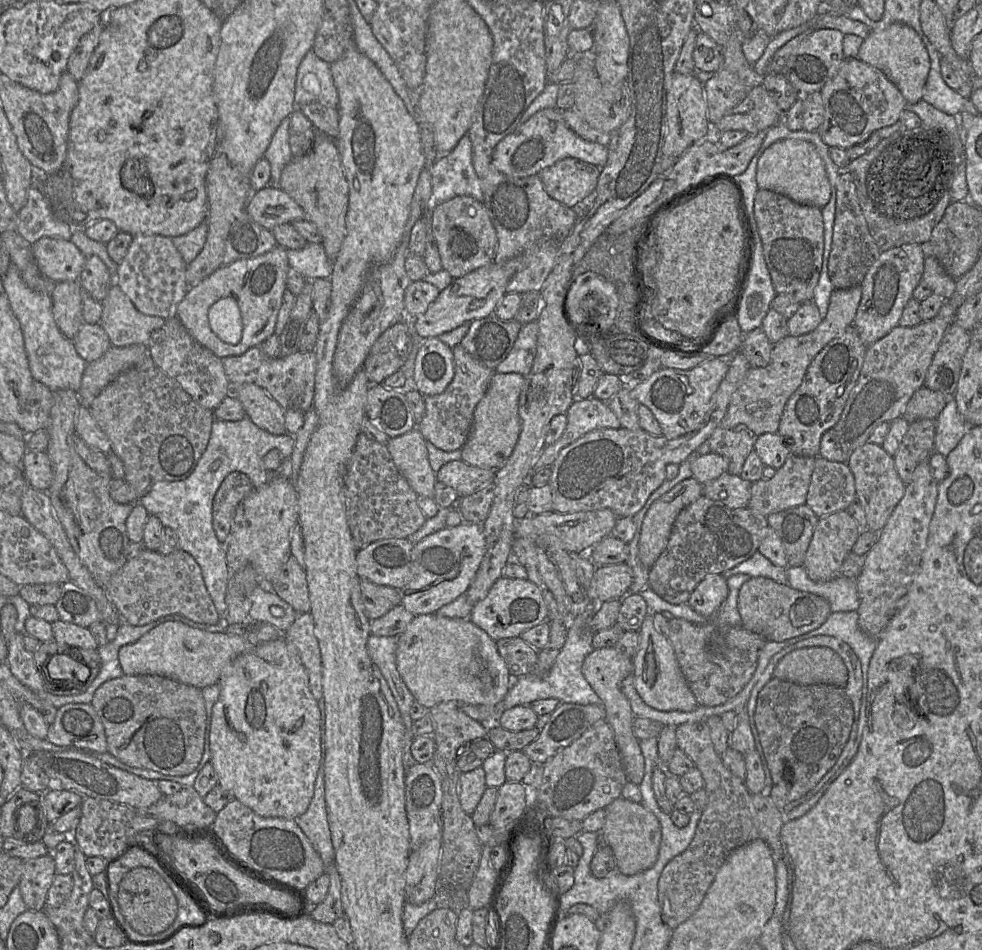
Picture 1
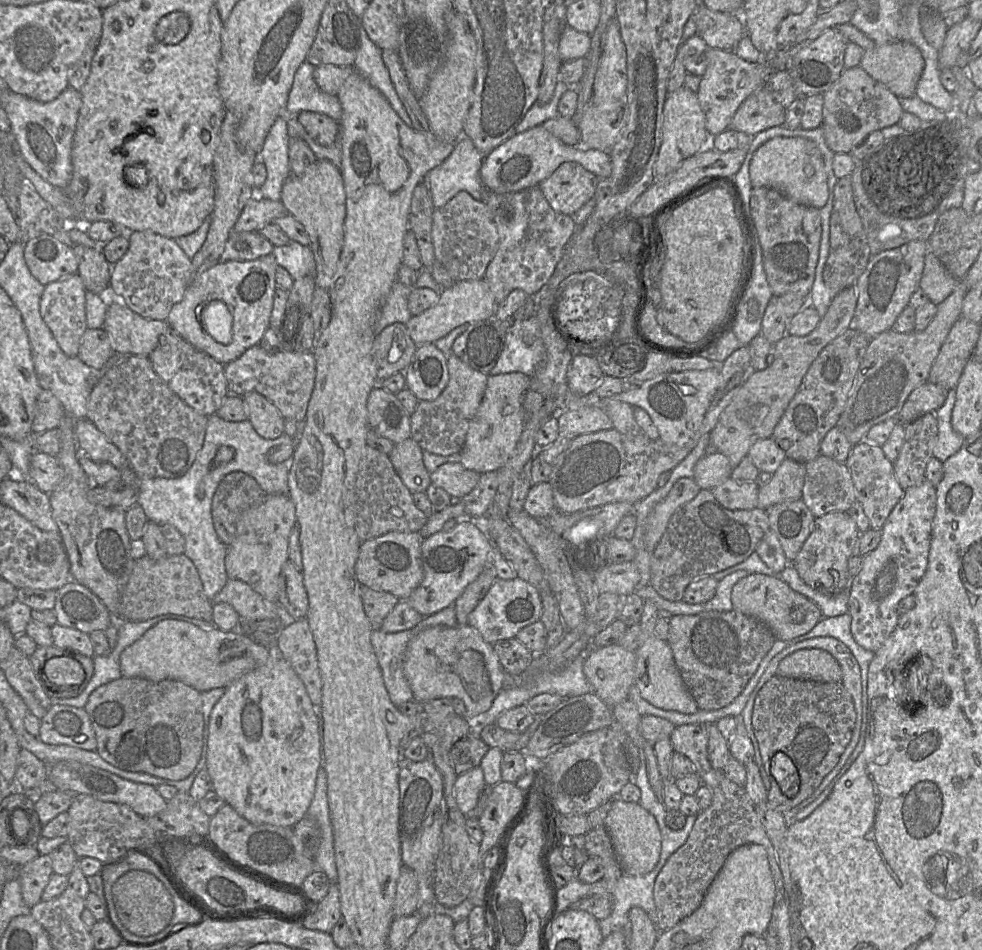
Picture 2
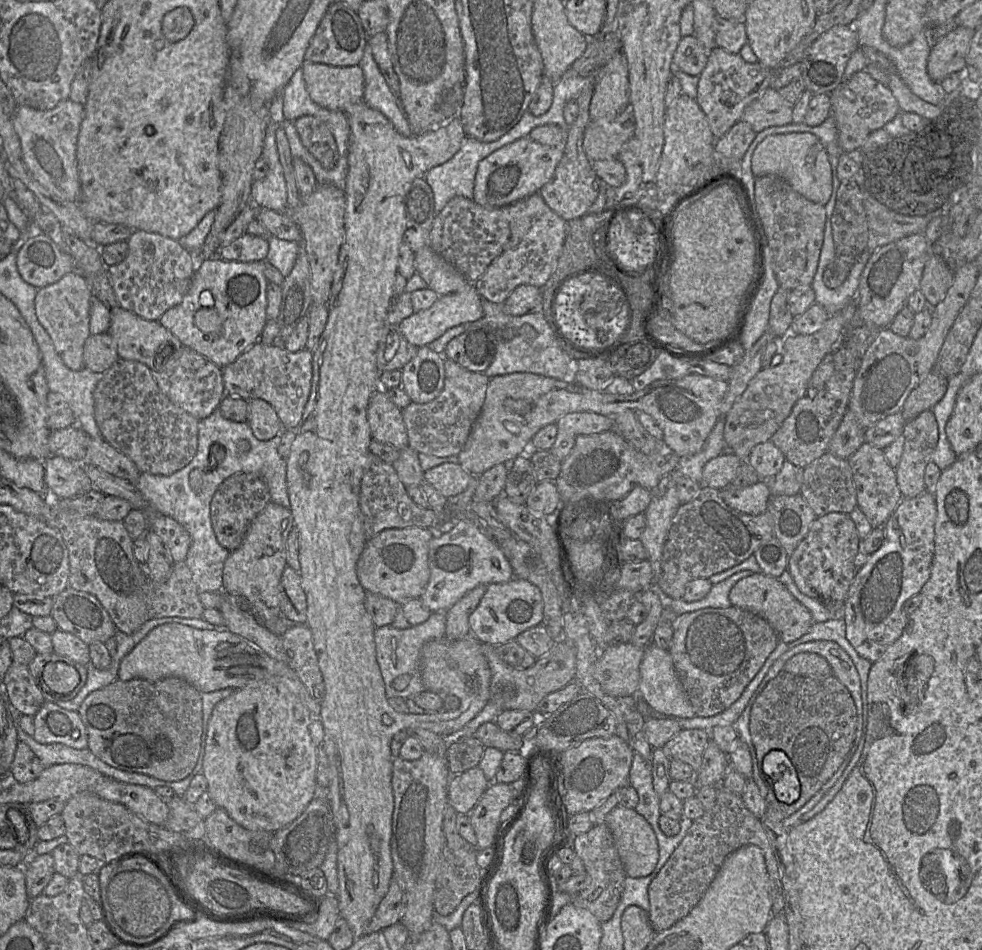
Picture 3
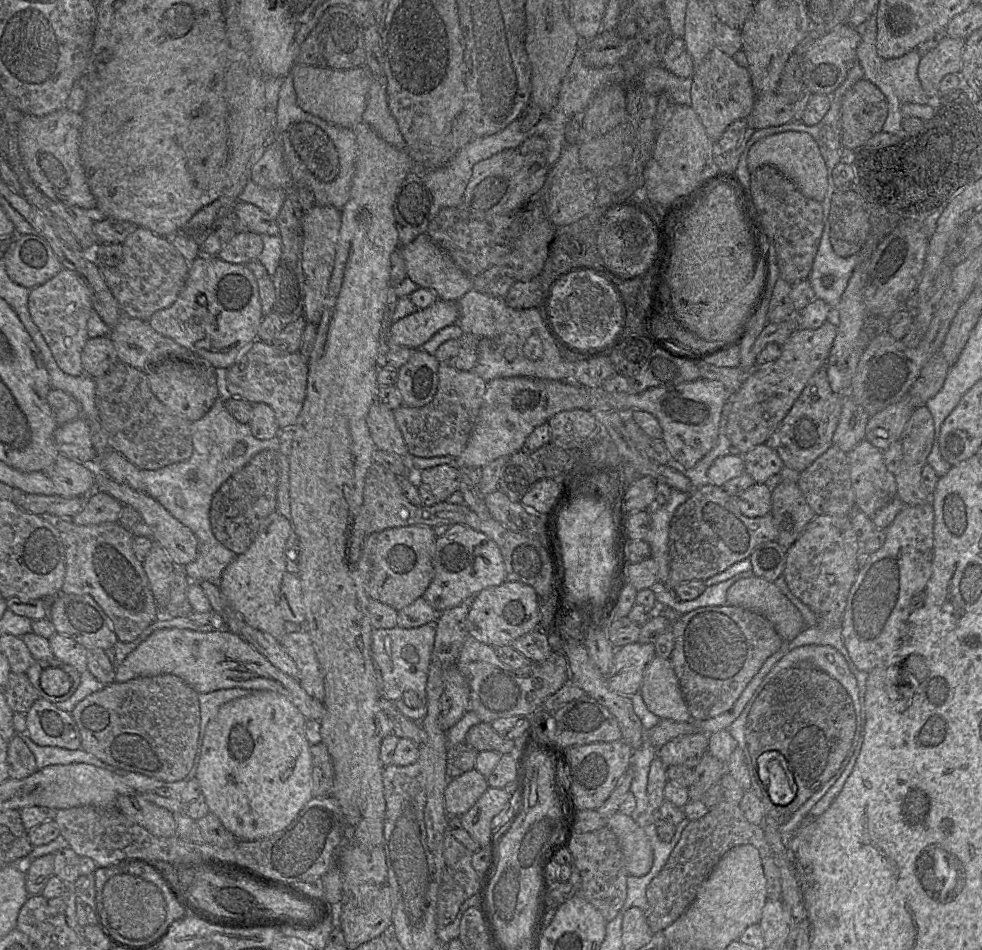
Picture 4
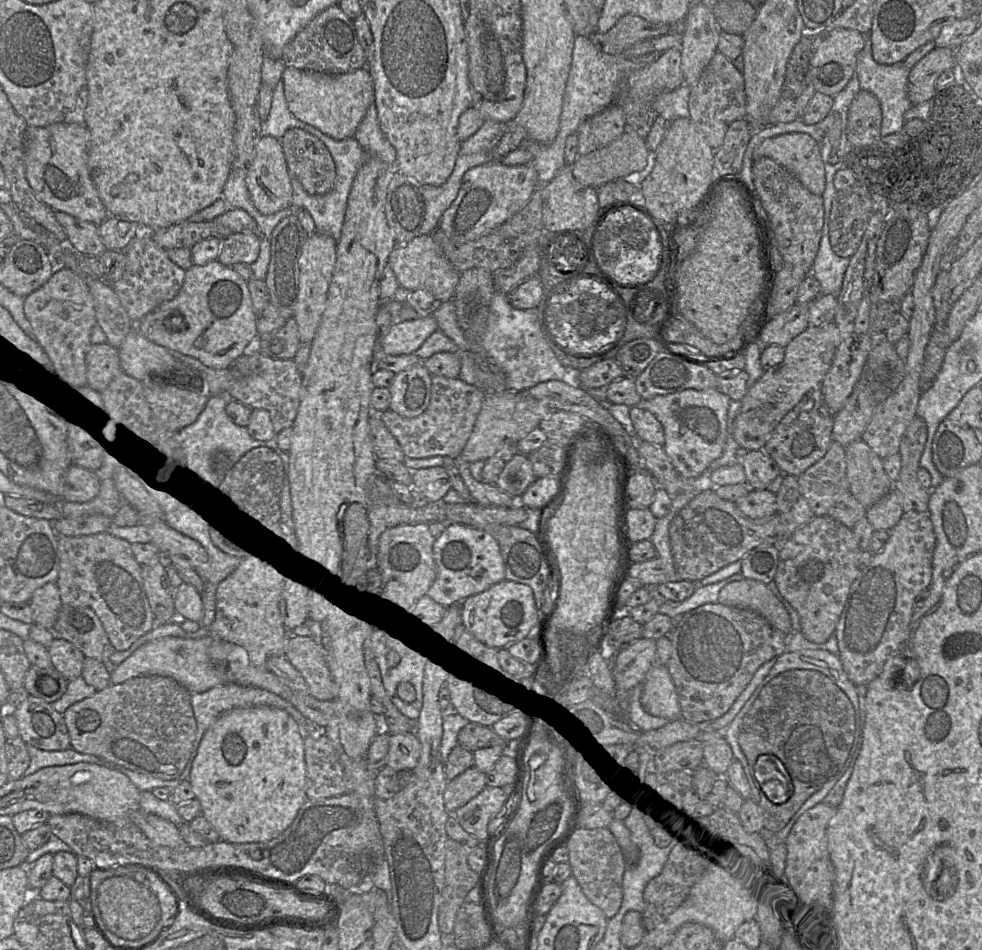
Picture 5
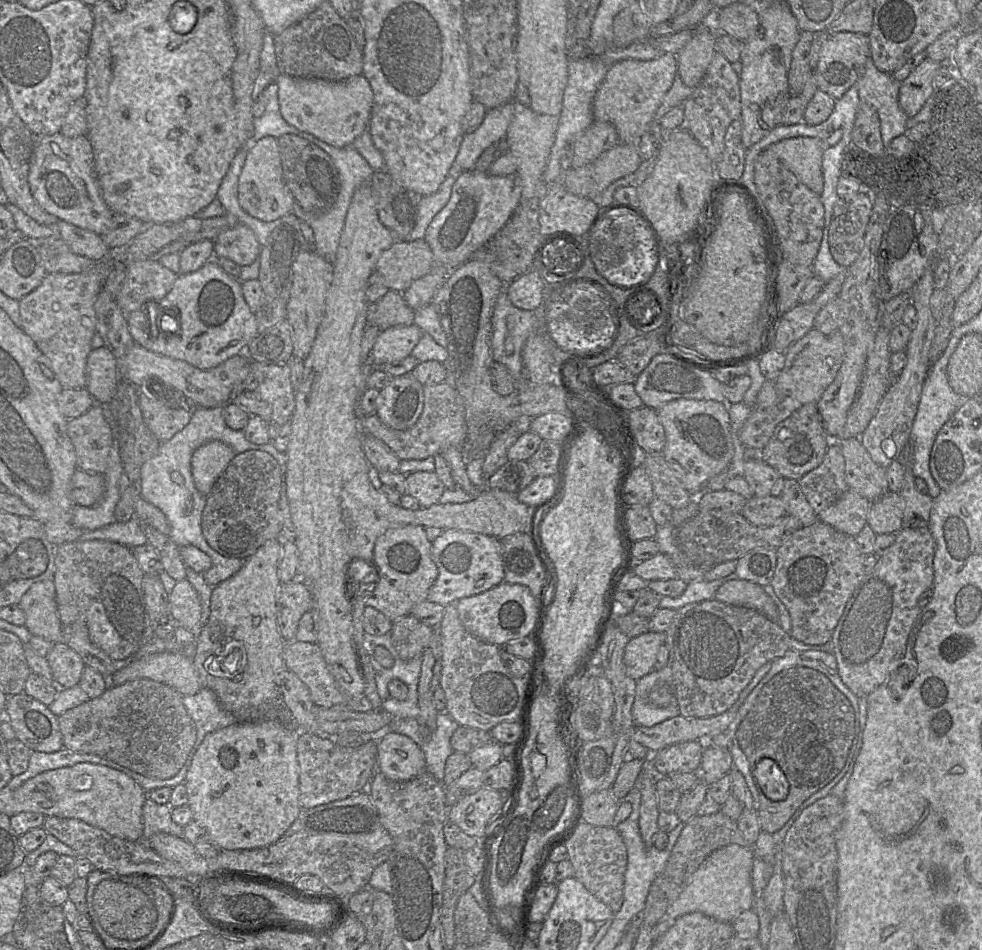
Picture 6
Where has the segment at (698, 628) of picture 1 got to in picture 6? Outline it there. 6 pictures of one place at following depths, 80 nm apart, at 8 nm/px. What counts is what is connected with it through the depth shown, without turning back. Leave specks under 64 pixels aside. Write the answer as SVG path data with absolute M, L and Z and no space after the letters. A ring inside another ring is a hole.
M715 598L697 603L679 621L675 628L673 647L669 651L671 687L680 715L685 718L706 718L729 710L758 669L783 656L790 649L790 638L791 634L778 623L772 622L754 609L726 604Z

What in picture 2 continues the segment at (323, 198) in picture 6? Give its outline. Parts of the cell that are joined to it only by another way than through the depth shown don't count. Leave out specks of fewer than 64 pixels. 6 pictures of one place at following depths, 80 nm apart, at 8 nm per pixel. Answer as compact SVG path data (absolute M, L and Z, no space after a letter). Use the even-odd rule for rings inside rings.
M303 111L296 116L296 119L320 146L330 147L339 139L339 123L327 115Z

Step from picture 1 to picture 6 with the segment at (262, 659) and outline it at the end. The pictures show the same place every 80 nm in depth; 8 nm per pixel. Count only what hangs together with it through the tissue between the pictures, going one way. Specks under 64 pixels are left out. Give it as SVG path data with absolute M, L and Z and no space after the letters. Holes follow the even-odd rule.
M277 720L235 723L215 732L208 733L195 753L185 778L188 806L193 813L193 821L204 827L209 833L209 841L220 850L255 849L275 843L298 817L299 805L299 764L297 760L298 733L294 728L286 727Z

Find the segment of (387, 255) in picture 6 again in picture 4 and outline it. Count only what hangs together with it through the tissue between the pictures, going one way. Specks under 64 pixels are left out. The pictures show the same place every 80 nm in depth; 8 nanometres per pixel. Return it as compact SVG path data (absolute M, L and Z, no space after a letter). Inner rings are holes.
M426 232L410 244L398 248L405 264L407 278L419 287L432 290L438 299L456 302L473 289L473 280L452 260L449 254L438 246Z

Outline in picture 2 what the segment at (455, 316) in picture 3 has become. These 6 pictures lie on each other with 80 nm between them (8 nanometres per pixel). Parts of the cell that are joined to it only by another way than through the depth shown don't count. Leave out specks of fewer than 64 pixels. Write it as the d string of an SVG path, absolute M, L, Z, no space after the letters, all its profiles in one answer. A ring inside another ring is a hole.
M483 279L455 281L451 287L442 290L438 301L432 307L412 316L405 325L417 350L417 345L435 343L460 325L495 316L497 305L488 284Z

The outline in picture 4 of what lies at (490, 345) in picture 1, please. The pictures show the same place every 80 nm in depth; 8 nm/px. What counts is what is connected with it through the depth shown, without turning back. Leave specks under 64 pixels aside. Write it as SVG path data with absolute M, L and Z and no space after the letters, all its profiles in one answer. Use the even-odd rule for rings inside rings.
M464 334L458 339L444 342L434 353L439 363L460 371L471 371L478 359L478 345L480 337Z

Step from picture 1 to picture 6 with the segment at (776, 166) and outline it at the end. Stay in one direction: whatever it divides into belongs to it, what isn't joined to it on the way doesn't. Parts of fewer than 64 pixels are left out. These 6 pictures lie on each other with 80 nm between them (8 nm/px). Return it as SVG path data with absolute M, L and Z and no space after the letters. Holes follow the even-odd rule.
M794 137L771 144L770 149L776 157L811 191L820 195L823 190L822 149L820 141L813 137Z

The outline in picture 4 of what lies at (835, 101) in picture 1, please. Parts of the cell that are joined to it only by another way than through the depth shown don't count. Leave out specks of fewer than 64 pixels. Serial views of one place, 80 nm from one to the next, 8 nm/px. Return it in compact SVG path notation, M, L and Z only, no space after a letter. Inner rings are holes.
M864 77L844 95L841 104L842 144L848 150L858 150L876 133L882 131L887 118L885 95Z

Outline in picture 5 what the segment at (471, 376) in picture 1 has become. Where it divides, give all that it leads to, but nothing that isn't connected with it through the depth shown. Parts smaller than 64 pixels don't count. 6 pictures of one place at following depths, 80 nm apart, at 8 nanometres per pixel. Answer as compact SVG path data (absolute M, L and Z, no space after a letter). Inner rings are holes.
M432 376L431 397L427 407L416 417L403 417L391 409L376 412L391 434L397 439L405 457L458 457L472 432L486 392L474 384L457 378Z

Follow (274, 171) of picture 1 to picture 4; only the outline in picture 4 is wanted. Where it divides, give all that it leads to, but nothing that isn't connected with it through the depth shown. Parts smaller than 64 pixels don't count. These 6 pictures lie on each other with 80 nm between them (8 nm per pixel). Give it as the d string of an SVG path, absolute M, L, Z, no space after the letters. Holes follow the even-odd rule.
M249 180L239 195L238 201L253 204L271 218L277 219L285 198L285 189L264 188Z

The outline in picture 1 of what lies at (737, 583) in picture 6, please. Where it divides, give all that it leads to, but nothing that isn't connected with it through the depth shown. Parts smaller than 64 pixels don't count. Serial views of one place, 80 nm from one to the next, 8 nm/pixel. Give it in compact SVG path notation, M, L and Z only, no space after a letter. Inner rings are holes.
M751 577L740 588L741 626L767 641L782 642L819 628L831 614L829 602L816 594L798 591L766 577Z

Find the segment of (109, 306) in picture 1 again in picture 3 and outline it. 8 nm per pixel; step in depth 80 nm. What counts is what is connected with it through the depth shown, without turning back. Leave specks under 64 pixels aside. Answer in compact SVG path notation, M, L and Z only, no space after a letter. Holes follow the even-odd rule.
M120 306L110 310L108 333L114 340L118 358L140 362L149 370L155 369L156 361L168 361L182 348L180 341L158 321L148 321Z

